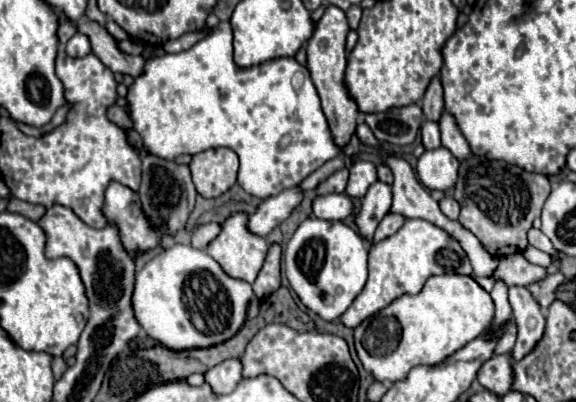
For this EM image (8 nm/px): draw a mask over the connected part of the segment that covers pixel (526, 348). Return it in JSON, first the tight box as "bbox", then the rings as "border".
{"bbox":[508,286,546,362],"border":[[[510,286],[508,298],[514,310],[514,324],[518,326],[518,338],[510,356],[518,362],[542,340],[546,316],[542,314],[540,304],[532,300],[532,292],[528,292],[524,286]]]}

